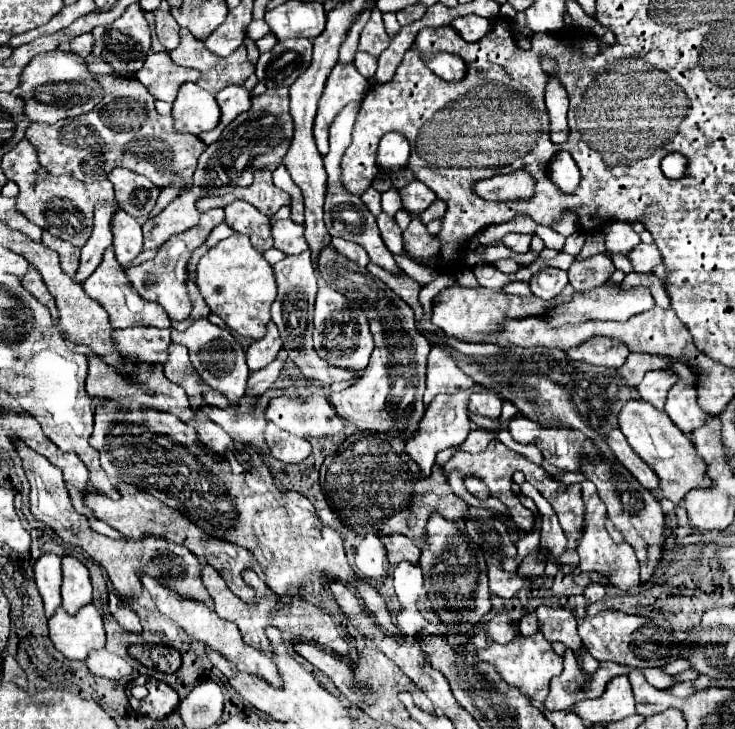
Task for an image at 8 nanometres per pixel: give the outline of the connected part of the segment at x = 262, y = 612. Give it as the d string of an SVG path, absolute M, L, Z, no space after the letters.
M208 563L202 565L202 581L214 601L216 613L226 621L236 621L248 645L256 649L270 649L264 625L272 623L272 607L268 605L268 597L274 595L266 591L264 595L258 595L256 605L250 607L242 599L234 597L234 593L226 587L224 579Z

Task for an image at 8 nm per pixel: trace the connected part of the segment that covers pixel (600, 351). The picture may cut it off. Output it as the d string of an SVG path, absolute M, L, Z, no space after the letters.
M590 337L578 347L572 347L568 351L568 357L574 361L582 363L592 363L592 365L602 365L602 367L622 367L626 357L628 357L628 347L610 337Z

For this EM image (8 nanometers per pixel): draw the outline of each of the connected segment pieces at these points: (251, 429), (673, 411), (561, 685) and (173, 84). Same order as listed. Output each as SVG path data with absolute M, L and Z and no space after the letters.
M204 405L202 411L206 413L210 421L220 425L230 435L230 439L234 441L236 449L242 455L246 455L242 445L254 445L262 453L266 453L266 447L264 447L266 419L258 419L254 415L236 415L234 411L224 411L218 407L208 407L208 405Z
M678 381L676 387L672 387L666 401L666 413L684 433L702 427L710 419L710 415L698 405L696 381Z
M566 649L564 671L562 671L562 675L558 675L558 677L552 679L552 683L550 683L550 695L546 697L544 707L546 707L548 711L572 709L578 701L600 697L605 691L607 683L612 678L621 675L621 668L614 667L614 665L619 664L614 664L610 661L601 662L599 669L594 674L588 675L588 673L584 673L584 671L578 667L578 663L576 663L576 659L574 659L574 653L572 653L570 649Z
M150 53L144 61L144 67L136 73L138 81L160 101L174 103L176 91L182 83L200 79L198 71L184 69L172 63L168 53Z

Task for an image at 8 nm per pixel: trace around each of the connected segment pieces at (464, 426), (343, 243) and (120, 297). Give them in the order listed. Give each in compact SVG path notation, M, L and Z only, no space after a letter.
M474 385L466 391L458 391L454 395L436 395L436 399L426 407L426 413L424 413L424 419L418 423L418 429L414 433L414 437L408 437L406 439L406 447L404 447L404 453L416 461L416 465L420 467L420 475L430 475L430 469L436 461L436 455L442 451L442 449L448 449L448 447L454 447L454 445L460 445L466 435L470 433L472 427L470 427L470 419L468 417L468 395L472 395L472 391L482 391L482 393L496 393L498 397L504 397L502 393L494 391L494 389L488 389L488 387L482 387L482 385Z
M334 237L332 239L332 245L336 247L336 251L340 251L344 257L352 259L354 263L358 263L360 267L366 267L368 265L368 253L364 247L360 247L358 243L352 243L352 241L346 241L346 239L340 239L340 237Z
M108 247L108 251L104 253L104 259L102 263L98 265L98 269L94 271L94 275L90 275L84 283L82 283L84 291L96 299L110 315L110 325L114 329L128 329L128 327L136 327L136 325L144 325L144 327L170 327L170 319L166 315L166 311L158 305L158 303L152 303L152 301L146 301L142 299L132 287L130 287L130 281L124 273L124 269L118 265L116 257L114 257L114 249Z

